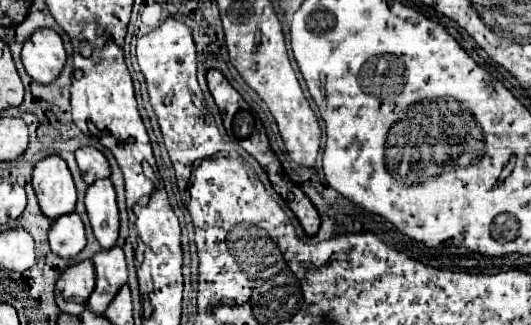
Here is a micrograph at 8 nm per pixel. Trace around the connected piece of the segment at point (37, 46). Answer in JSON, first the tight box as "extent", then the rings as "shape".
{"extent":[22,28,66,84],"shape":[[[38,28],[22,46],[22,64],[40,84],[50,84],[62,72],[66,52],[62,38],[52,28]]]}

